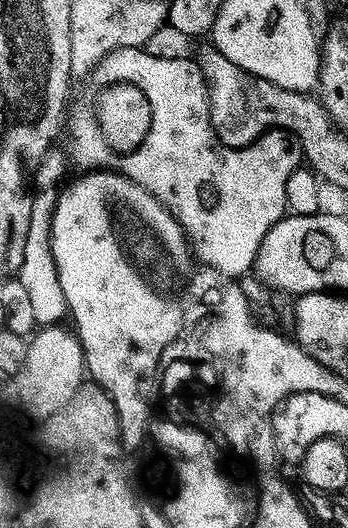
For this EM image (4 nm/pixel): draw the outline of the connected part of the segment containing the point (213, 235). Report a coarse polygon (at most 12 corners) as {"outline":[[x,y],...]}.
{"outline":[[110,52],[154,122],[117,171],[180,222],[199,264],[242,278],[287,211],[302,141],[227,148],[197,59]]}

